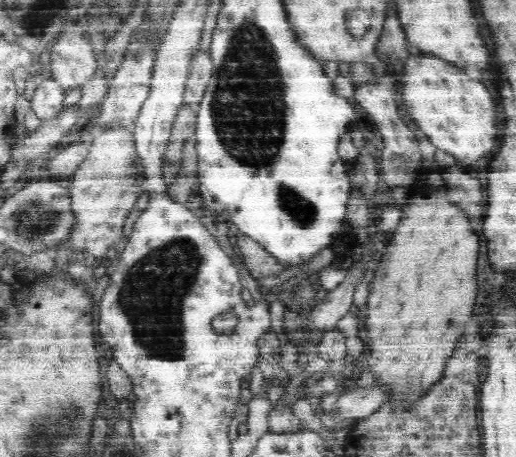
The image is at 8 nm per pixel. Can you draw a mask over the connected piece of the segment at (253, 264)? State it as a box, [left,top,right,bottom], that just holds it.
[237,233,286,279]

